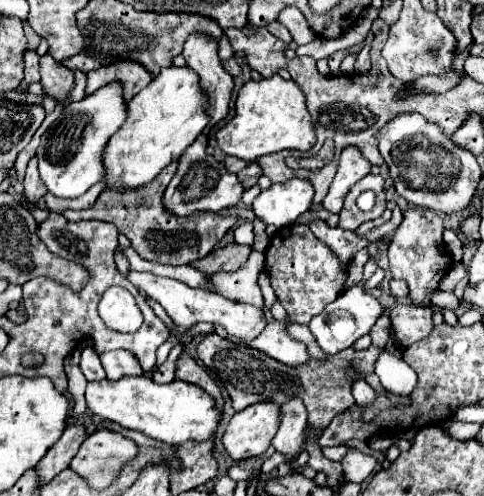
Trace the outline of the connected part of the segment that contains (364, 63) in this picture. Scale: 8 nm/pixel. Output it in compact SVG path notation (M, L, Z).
M369 32L368 36L364 41L365 45L357 56L354 66L354 74L365 74L370 70L371 60L370 60L369 52L371 49L373 38L374 38L373 33Z

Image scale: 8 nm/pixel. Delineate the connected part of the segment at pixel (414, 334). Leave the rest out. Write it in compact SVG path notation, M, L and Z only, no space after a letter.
M396 304L390 308L390 322L404 348L430 334L430 330L434 328L430 306Z

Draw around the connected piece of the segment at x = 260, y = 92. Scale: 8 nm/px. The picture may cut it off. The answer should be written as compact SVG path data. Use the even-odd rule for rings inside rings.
M274 74L270 78L248 80L236 100L236 116L218 130L216 134L218 148L228 154L242 158L246 162L254 162L260 156L274 154L280 150L310 150L316 142L316 132L312 124L312 116L306 108L306 96L292 80L284 80Z

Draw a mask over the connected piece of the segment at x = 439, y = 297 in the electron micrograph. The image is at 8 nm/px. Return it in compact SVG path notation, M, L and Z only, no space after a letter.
M436 291L432 294L431 303L441 309L455 311L460 306L459 299L453 292Z

